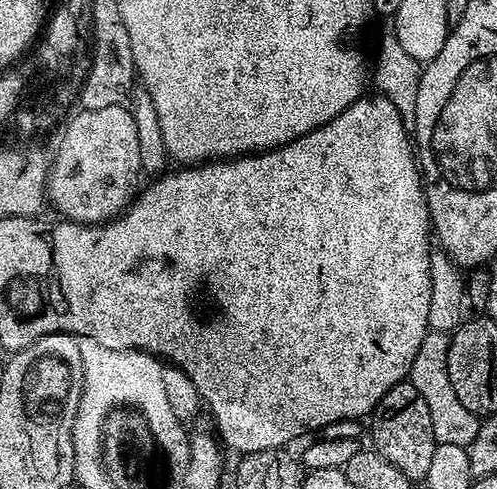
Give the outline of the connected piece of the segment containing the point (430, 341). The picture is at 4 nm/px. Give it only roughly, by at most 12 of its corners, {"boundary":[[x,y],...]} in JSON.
{"boundary":[[430,330],[409,383],[427,401],[437,443],[468,448],[481,421],[451,385],[448,332]]}

